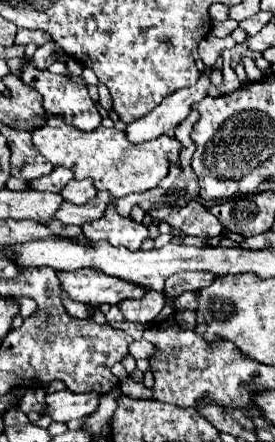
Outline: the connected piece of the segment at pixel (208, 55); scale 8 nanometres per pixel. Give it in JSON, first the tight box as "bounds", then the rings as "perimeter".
{"bounds":[199,35,236,67],"perimeter":[[[207,35],[201,43],[199,43],[199,57],[203,59],[203,63],[207,67],[213,67],[215,61],[221,57],[221,51],[223,49],[231,49],[236,45],[236,42],[227,36],[225,38],[213,37],[213,35]]]}

